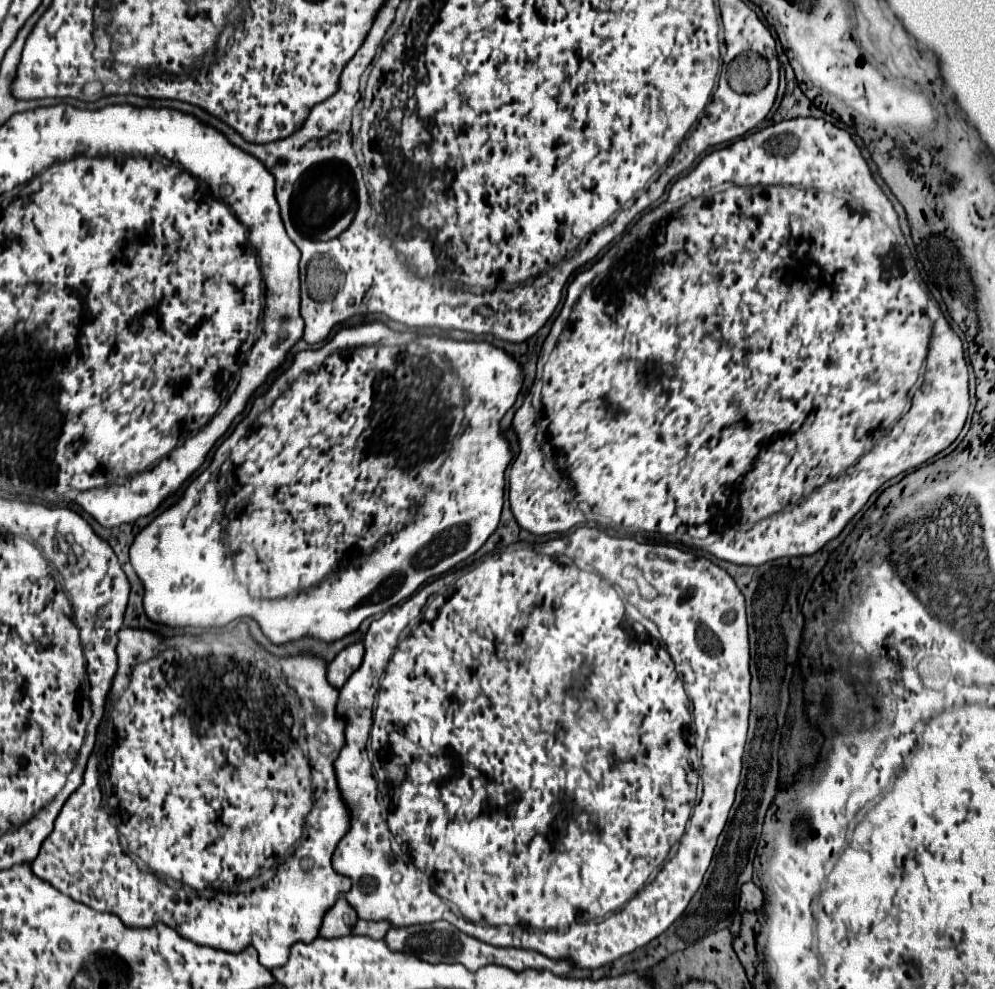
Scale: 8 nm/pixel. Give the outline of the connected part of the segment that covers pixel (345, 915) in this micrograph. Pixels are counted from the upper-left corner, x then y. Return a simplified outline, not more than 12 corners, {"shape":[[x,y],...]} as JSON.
{"shape":[[339,897],[325,913],[319,937],[349,935],[357,913]]}

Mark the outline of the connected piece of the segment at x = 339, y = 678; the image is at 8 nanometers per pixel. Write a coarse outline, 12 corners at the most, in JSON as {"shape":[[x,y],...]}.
{"shape":[[363,645],[343,649],[327,667],[327,679],[341,689],[361,665]]}

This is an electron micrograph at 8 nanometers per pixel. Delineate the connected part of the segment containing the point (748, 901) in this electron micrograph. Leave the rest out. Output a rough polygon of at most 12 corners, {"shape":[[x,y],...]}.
{"shape":[[755,883],[741,887],[741,909],[757,911],[763,893]]}

